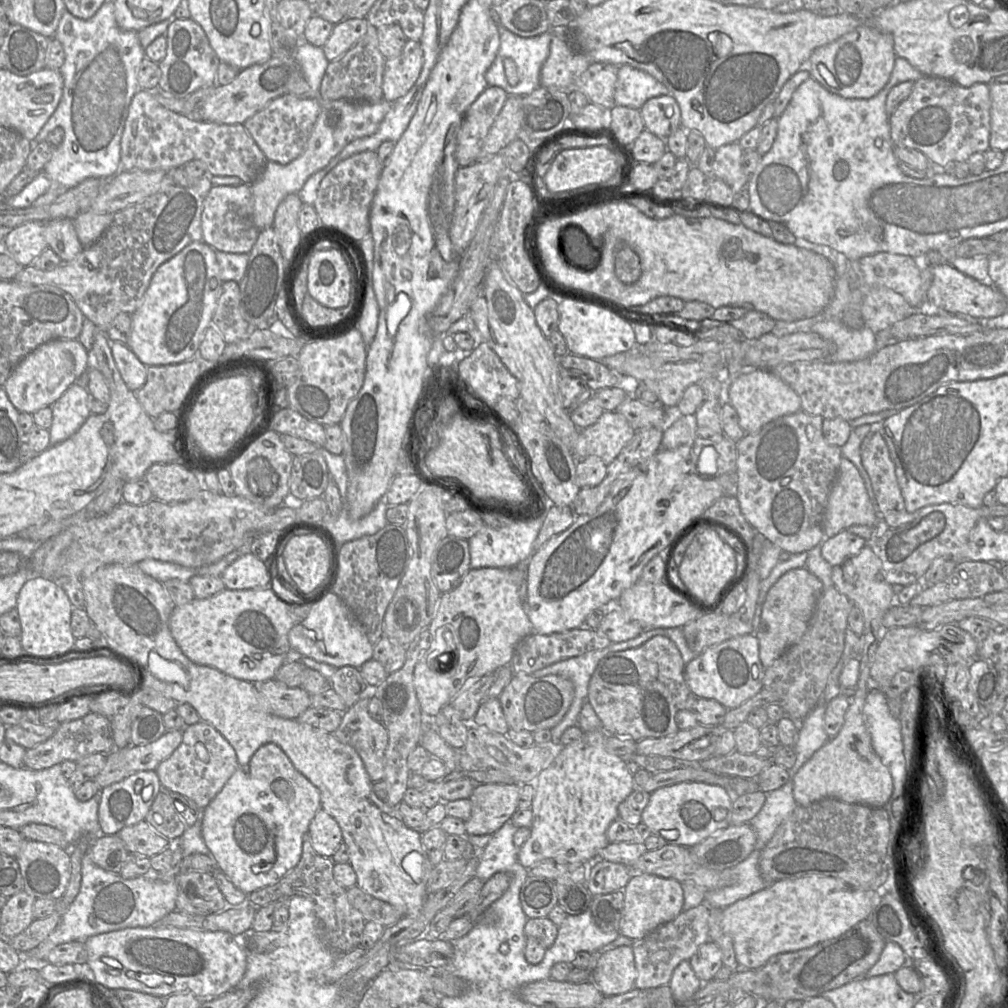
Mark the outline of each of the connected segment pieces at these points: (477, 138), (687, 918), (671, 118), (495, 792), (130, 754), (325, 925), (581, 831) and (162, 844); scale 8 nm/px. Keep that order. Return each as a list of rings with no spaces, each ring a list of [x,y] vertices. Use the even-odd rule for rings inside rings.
[[[487,86],[468,108],[457,136],[455,158],[459,167],[467,167],[479,159],[479,153],[508,94],[500,87]]]
[[[706,903],[682,911],[675,919],[659,926],[646,936],[633,940],[637,977],[635,988],[648,990],[668,985],[674,969],[684,960],[689,960],[699,947],[709,939],[709,907]]]
[[[672,95],[650,98],[640,109],[645,129],[667,139],[681,127],[680,108]]]
[[[487,783],[476,785],[470,800],[472,810],[470,818],[465,821],[467,835],[493,835],[518,810],[518,798],[521,785]]]
[[[183,730],[166,731],[159,739],[146,745],[123,748],[130,773],[156,770],[181,744]]]
[[[307,831],[298,864],[277,883],[249,894],[249,902],[258,908],[271,902],[289,900],[293,896],[306,897],[314,903],[318,919],[318,935],[321,940],[336,954],[350,952],[359,947],[366,921],[362,913],[349,902],[347,889],[335,881],[333,868],[332,858],[321,856],[313,849]]]
[[[603,729],[585,732],[579,740],[560,747],[551,764],[543,769],[533,782],[536,792],[531,807],[531,834],[518,850],[518,861],[523,867],[529,869],[547,858],[558,862],[592,863],[597,859],[598,852],[609,844],[606,831],[610,824],[618,819],[620,803],[634,791],[634,774],[629,771],[624,759],[610,754],[605,749],[607,735]]]
[[[145,820],[121,829],[117,835],[130,854],[153,857],[170,845],[170,841],[157,833]]]

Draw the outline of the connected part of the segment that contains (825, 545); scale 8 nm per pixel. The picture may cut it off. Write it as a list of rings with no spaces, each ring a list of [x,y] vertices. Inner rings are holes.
[[[843,530],[822,541],[821,555],[831,566],[837,566],[857,555],[866,544],[867,541],[861,536]]]

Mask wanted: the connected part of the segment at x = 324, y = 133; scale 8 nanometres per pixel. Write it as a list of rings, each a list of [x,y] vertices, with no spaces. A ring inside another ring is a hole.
[[[321,100],[321,110],[304,152],[285,165],[267,161],[259,177],[252,184],[248,184],[254,201],[253,220],[259,231],[272,227],[275,212],[281,201],[289,194],[299,193],[305,182],[325,168],[346,145],[376,133],[390,108],[391,103],[386,100],[377,103]]]

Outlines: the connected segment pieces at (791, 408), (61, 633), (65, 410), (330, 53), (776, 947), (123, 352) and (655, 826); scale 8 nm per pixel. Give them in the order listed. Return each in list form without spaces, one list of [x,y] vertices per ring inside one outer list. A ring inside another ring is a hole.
[[[752,368],[734,379],[727,391],[727,401],[738,414],[738,423],[745,433],[756,433],[769,422],[801,410],[798,394],[769,369]]]
[[[31,576],[17,598],[20,616],[20,641],[26,655],[54,655],[74,646],[76,638],[71,631],[73,605],[58,582],[48,577]]]
[[[88,371],[84,372],[52,405],[52,424],[48,429],[50,446],[56,445],[78,431],[91,412],[87,401]]]
[[[366,18],[344,19],[334,25],[330,37],[322,46],[329,62],[337,60],[361,40],[369,31]]]
[[[806,876],[782,879],[725,907],[722,911],[722,929],[733,939],[739,967],[759,969],[774,955],[809,948],[817,943],[839,937],[861,920],[867,919],[879,903],[880,894],[877,891],[855,889],[834,877]]]
[[[110,342],[112,356],[126,386],[137,392],[146,382],[147,367],[133,351],[120,342]]]
[[[684,781],[651,792],[641,821],[667,844],[691,847],[730,826],[733,800],[734,796],[720,785]]]

